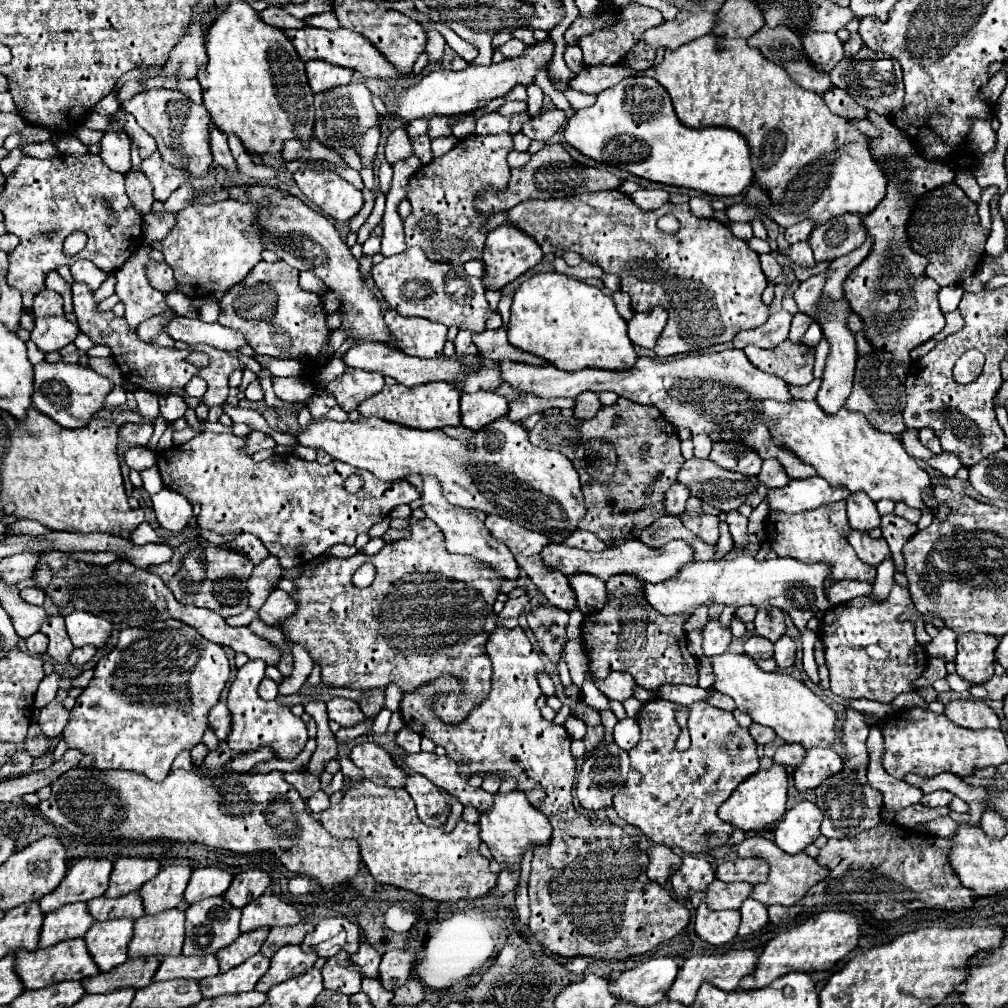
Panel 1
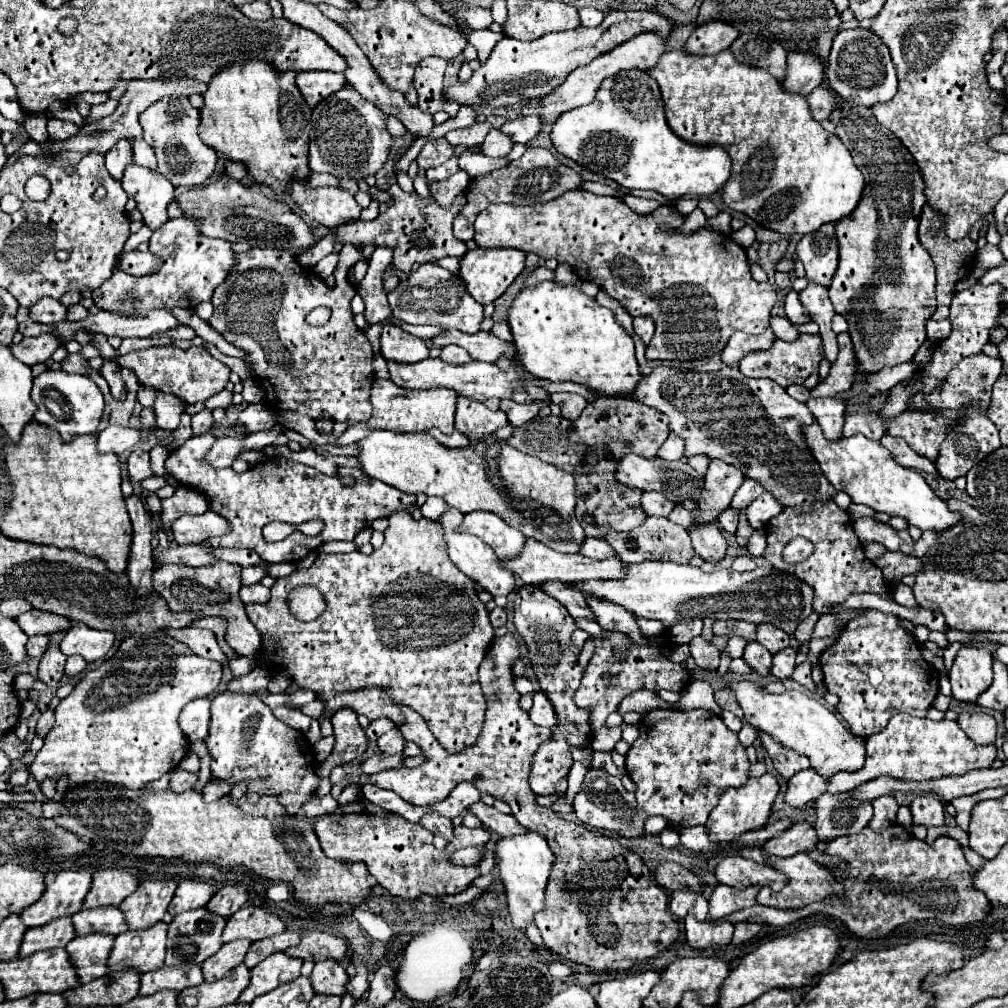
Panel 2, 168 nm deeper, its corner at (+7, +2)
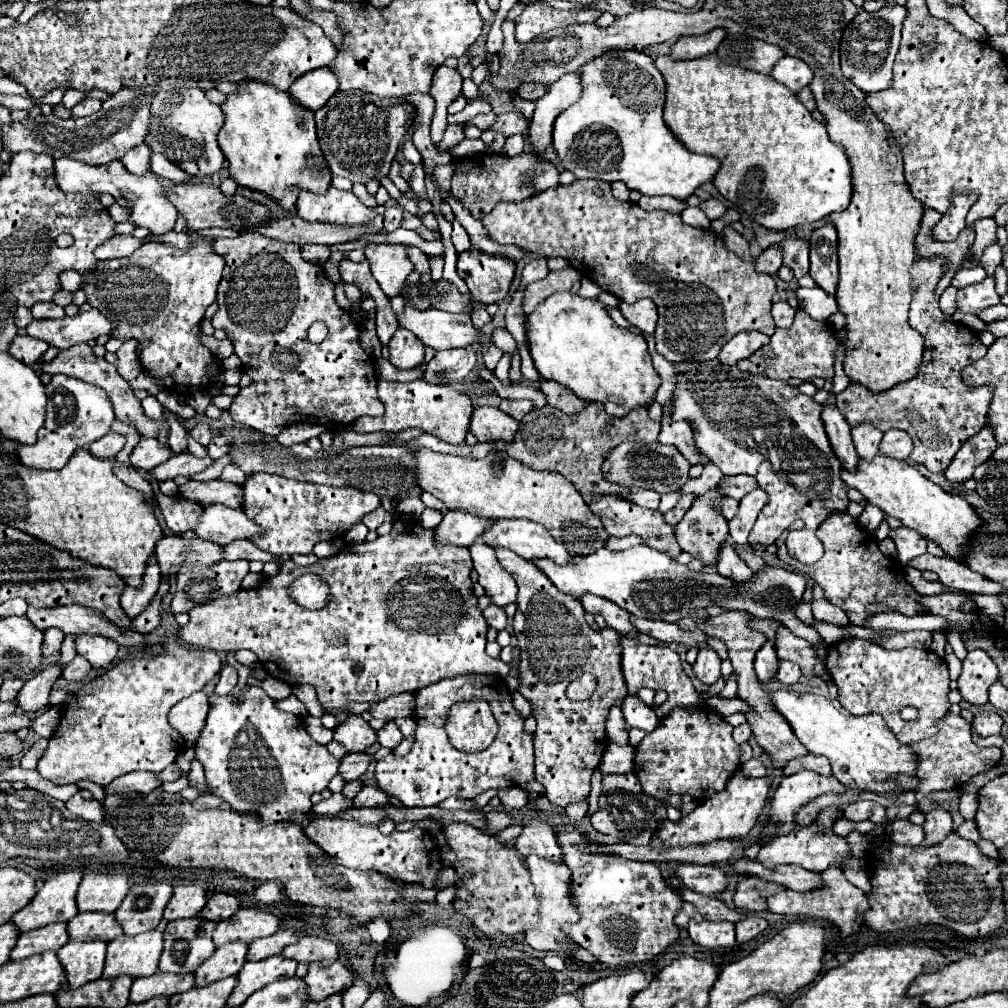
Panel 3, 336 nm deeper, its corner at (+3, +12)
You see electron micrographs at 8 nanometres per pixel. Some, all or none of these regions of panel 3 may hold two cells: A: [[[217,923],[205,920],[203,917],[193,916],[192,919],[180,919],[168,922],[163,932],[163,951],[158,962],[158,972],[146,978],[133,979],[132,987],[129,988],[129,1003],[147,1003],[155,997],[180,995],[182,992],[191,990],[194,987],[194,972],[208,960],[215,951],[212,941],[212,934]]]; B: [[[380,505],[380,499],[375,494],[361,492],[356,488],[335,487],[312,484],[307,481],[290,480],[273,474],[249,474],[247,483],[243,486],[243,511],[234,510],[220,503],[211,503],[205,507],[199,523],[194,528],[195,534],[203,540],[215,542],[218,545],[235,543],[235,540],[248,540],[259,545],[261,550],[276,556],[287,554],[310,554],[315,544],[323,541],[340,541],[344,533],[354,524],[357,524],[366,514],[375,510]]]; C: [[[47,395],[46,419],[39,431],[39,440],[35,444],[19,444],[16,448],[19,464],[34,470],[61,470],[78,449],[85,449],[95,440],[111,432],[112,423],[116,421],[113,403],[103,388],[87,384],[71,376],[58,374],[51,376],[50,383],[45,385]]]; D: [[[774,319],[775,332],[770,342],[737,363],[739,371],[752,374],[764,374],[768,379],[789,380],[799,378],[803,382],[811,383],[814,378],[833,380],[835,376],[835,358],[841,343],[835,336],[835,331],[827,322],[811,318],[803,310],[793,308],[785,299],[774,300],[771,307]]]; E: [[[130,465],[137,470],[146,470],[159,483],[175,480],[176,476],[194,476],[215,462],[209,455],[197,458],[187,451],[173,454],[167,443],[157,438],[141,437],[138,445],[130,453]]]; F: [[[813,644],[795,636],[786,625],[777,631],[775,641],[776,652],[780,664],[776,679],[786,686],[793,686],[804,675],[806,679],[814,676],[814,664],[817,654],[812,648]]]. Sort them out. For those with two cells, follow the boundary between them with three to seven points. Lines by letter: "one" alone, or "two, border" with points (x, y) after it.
A: two, border (159, 971), (173, 974), (193, 973)
B: two, border (243, 510), (255, 523), (265, 530), (263, 534), (250, 538)
C: one
D: two, border (797, 310), (788, 327), (777, 327)
E: two, border (173, 454), (160, 463), (148, 471)
F: two, border (781, 661), (784, 659), (792, 661), (802, 674)

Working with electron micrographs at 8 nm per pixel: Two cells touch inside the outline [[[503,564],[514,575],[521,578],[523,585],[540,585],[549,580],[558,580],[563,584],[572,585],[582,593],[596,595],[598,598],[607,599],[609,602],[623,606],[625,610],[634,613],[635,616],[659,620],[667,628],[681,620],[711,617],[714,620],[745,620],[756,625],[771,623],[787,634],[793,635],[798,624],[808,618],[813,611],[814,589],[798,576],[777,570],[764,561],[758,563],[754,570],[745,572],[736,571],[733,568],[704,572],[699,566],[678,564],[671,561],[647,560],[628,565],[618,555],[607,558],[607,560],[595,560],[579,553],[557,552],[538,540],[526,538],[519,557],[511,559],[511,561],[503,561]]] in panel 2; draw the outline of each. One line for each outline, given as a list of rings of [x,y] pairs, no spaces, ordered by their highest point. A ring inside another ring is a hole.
[[[526,538],[524,548],[519,557],[511,559],[511,561],[503,561],[503,564],[514,575],[521,578],[523,585],[540,585],[549,580],[558,580],[563,584],[572,585],[594,579],[622,579],[627,577],[627,566],[629,566],[618,555],[613,558],[607,558],[607,560],[595,560],[579,553],[557,552],[546,546],[546,544],[542,544],[542,542],[532,538]]]
[[[654,560],[630,564],[627,569],[628,575],[622,579],[587,580],[587,582],[572,584],[572,587],[582,593],[596,595],[598,598],[607,599],[609,602],[623,606],[625,610],[634,613],[635,616],[659,620],[667,628],[681,620],[711,617],[714,620],[745,620],[756,625],[771,623],[787,634],[793,635],[798,624],[808,618],[813,611],[814,589],[798,576],[777,570],[764,561],[758,563],[754,570],[745,572],[736,571],[733,568],[704,572],[701,567],[692,566],[692,564]]]

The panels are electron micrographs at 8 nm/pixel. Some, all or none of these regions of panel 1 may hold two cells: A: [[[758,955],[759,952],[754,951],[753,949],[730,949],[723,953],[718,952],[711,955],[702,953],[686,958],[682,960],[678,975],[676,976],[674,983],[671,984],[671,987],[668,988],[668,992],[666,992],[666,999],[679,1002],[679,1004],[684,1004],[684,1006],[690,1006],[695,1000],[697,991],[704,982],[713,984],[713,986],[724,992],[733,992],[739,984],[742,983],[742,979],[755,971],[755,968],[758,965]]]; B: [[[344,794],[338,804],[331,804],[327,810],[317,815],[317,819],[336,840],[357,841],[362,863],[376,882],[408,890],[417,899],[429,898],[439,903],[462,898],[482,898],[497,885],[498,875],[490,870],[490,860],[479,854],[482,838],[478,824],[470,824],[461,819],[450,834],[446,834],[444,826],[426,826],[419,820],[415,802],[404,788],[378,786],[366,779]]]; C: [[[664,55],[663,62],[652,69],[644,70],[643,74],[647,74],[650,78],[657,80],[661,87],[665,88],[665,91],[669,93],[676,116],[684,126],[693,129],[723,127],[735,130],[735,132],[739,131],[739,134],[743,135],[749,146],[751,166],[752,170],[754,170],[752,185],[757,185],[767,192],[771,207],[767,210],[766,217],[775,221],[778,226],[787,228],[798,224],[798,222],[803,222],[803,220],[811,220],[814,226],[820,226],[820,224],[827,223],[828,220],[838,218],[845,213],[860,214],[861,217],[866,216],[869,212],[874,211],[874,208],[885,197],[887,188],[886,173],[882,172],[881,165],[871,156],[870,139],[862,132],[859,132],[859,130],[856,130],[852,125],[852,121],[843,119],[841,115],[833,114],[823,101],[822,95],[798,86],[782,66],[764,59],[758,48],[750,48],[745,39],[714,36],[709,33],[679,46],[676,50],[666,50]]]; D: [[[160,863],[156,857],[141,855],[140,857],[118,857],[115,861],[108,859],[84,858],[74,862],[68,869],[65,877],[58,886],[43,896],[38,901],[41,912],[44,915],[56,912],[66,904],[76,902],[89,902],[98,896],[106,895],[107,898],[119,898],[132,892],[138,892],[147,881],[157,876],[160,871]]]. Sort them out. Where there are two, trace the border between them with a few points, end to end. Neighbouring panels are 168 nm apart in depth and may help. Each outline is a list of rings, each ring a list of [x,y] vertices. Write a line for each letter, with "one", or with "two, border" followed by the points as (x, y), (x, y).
A: one
B: one
C: one
D: two, border (114, 861), (105, 891), (106, 894)

